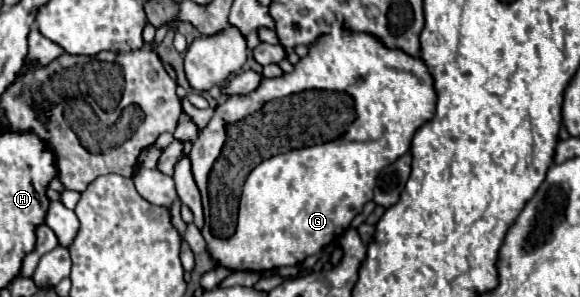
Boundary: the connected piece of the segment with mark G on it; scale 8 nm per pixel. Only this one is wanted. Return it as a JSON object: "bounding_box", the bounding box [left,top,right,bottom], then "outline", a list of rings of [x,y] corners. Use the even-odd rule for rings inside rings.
{"bounding_box":[190,19,436,271],"outline":[[[340,19],[334,21],[332,29],[326,33],[326,35],[320,35],[310,47],[308,47],[308,53],[306,57],[302,57],[296,65],[294,65],[294,71],[292,73],[284,73],[280,77],[272,77],[272,79],[266,79],[262,81],[262,85],[248,93],[248,95],[234,95],[234,97],[228,97],[222,105],[216,107],[212,119],[210,119],[206,129],[198,135],[198,139],[194,141],[192,145],[192,151],[190,151],[190,163],[192,163],[192,175],[194,175],[194,181],[202,193],[202,203],[204,203],[204,218],[205,224],[202,229],[202,235],[206,239],[206,245],[208,245],[208,253],[212,255],[212,259],[220,265],[220,267],[228,267],[232,271],[240,271],[240,269],[246,269],[246,271],[272,271],[276,267],[288,267],[288,265],[298,265],[300,261],[304,261],[308,255],[316,255],[324,249],[324,245],[328,245],[328,241],[334,241],[338,239],[350,225],[350,221],[362,211],[364,203],[372,201],[372,189],[374,189],[374,183],[376,183],[376,177],[378,173],[390,165],[394,159],[402,157],[408,149],[410,149],[410,141],[416,133],[416,129],[420,125],[424,125],[428,119],[432,119],[434,115],[434,107],[436,107],[436,89],[434,89],[434,77],[430,75],[426,63],[420,59],[420,57],[412,57],[412,55],[406,55],[404,51],[398,51],[398,49],[390,49],[390,47],[382,47],[382,43],[378,43],[378,39],[374,39],[374,35],[366,35],[366,33],[360,33],[360,31],[350,31]],[[250,115],[250,131],[256,133],[256,143],[264,143],[264,151],[262,151],[262,163],[258,163],[252,173],[248,175],[246,183],[244,183],[244,189],[242,189],[242,197],[240,197],[240,209],[238,209],[238,227],[236,227],[236,233],[234,237],[226,237],[226,239],[220,239],[214,235],[212,227],[210,227],[210,206],[208,189],[206,189],[206,183],[208,183],[208,173],[214,165],[214,161],[218,159],[222,147],[224,147],[224,141],[226,141],[226,123],[234,123],[234,121],[240,121],[244,117]]]}

